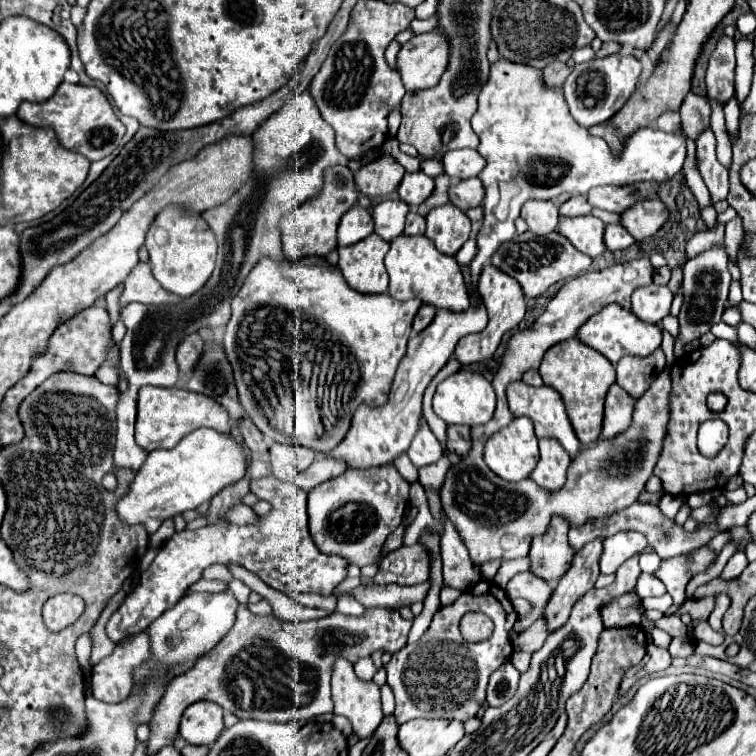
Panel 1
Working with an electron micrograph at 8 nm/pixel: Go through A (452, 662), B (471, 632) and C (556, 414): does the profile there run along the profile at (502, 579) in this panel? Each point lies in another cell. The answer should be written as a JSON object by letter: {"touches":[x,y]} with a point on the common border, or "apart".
{"A":{"touches":[498,585]},"B":"apart","C":"apart"}

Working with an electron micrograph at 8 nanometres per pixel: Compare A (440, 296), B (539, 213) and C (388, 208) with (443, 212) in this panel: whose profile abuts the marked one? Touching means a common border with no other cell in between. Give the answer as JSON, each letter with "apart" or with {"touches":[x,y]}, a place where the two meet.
{"A":{"touches":[437,248]},"B":"apart","C":"apart"}

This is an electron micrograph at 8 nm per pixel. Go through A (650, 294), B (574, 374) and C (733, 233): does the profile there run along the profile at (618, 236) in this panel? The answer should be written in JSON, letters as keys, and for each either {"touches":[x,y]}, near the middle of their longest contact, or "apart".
{"A":"apart","B":"apart","C":"apart"}

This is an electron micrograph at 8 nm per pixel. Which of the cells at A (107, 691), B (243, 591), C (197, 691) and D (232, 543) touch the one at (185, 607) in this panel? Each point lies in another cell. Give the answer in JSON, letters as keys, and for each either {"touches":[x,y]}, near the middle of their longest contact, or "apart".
{"A":{"touches":[144,662]},"B":{"touches":[234,595]},"C":{"touches":[213,647]},"D":{"touches":[165,610]}}

